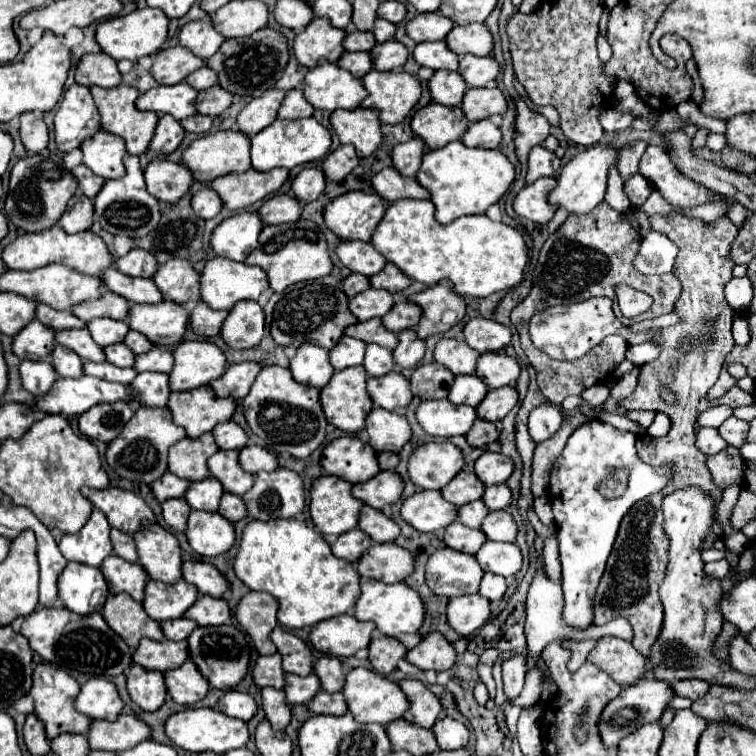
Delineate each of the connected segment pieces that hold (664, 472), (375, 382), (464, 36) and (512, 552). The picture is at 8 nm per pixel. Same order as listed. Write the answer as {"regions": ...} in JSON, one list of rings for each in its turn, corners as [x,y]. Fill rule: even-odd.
{"regions":[[[[590,420],[578,426],[564,450],[556,456],[550,472],[548,500],[554,510],[554,520],[560,540],[562,562],[562,586],[564,586],[564,618],[570,626],[586,628],[594,616],[594,594],[604,574],[606,560],[612,552],[618,528],[626,512],[642,498],[658,492],[670,480],[670,468],[654,470],[636,456],[636,434],[618,430],[612,424]],[[624,468],[628,472],[628,488],[618,498],[604,498],[598,492],[598,484],[614,470]]],[[[392,370],[384,376],[378,376],[378,378],[368,378],[366,390],[368,390],[374,406],[380,406],[384,410],[404,408],[412,400],[408,380],[396,370]]],[[[466,24],[466,26],[454,26],[446,38],[446,46],[462,54],[474,54],[474,56],[488,56],[492,54],[492,34],[484,24]]],[[[484,542],[476,554],[484,572],[512,578],[522,568],[522,552],[514,542]]]]}

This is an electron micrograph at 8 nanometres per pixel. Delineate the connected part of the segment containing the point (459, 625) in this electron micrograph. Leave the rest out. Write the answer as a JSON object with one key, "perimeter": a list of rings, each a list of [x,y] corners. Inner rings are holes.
{"perimeter":[[[480,594],[450,598],[446,618],[460,636],[470,636],[490,618],[490,602]]]}

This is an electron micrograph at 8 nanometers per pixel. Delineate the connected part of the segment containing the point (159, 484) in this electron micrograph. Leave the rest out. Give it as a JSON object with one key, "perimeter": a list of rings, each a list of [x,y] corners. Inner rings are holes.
{"perimeter":[[[166,472],[160,480],[154,480],[154,482],[150,484],[150,488],[152,488],[156,500],[158,500],[158,502],[164,502],[164,500],[168,500],[168,498],[182,498],[188,484],[190,484],[188,480],[180,480],[178,476]]]}

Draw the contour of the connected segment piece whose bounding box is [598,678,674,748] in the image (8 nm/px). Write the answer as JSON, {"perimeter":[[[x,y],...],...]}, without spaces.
{"perimeter":[[[654,678],[646,680],[646,682],[636,682],[632,686],[628,686],[626,690],[622,690],[614,700],[610,700],[604,710],[602,716],[598,720],[598,730],[600,730],[600,738],[604,742],[606,748],[614,748],[618,746],[618,742],[632,734],[640,724],[648,724],[648,722],[656,722],[660,720],[662,712],[666,710],[668,702],[672,700],[674,692],[670,690],[670,686],[666,682],[658,682]]]}

